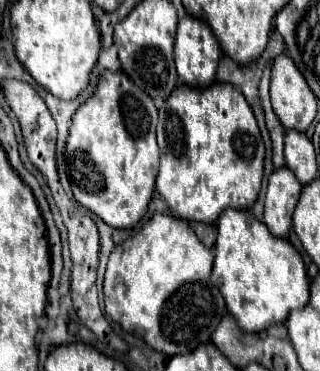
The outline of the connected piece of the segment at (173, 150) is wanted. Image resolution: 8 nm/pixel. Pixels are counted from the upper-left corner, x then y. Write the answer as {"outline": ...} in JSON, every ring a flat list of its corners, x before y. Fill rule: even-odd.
{"outline":[[221,82,205,86,201,90,185,84,177,86,177,90,173,90,165,106,159,110,157,142,161,150,161,168,157,174,155,188,175,216,183,220,213,224,225,208,245,210,251,208,257,200,263,180,265,146,253,110,247,104,245,96,235,90,235,86]]}

